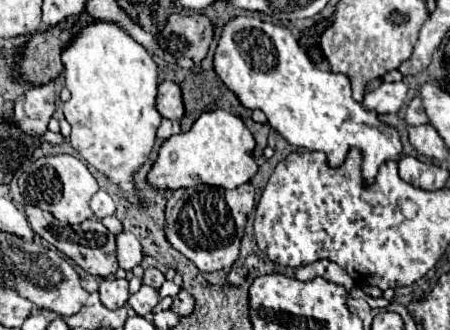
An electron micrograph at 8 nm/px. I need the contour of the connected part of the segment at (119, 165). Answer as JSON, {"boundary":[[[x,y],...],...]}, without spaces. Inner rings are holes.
{"boundary":[[[108,20],[82,26],[62,48],[66,88],[72,92],[62,110],[72,126],[72,148],[94,168],[118,184],[130,202],[138,202],[132,174],[154,146],[162,116],[154,108],[158,66],[152,54],[126,30]]]}

